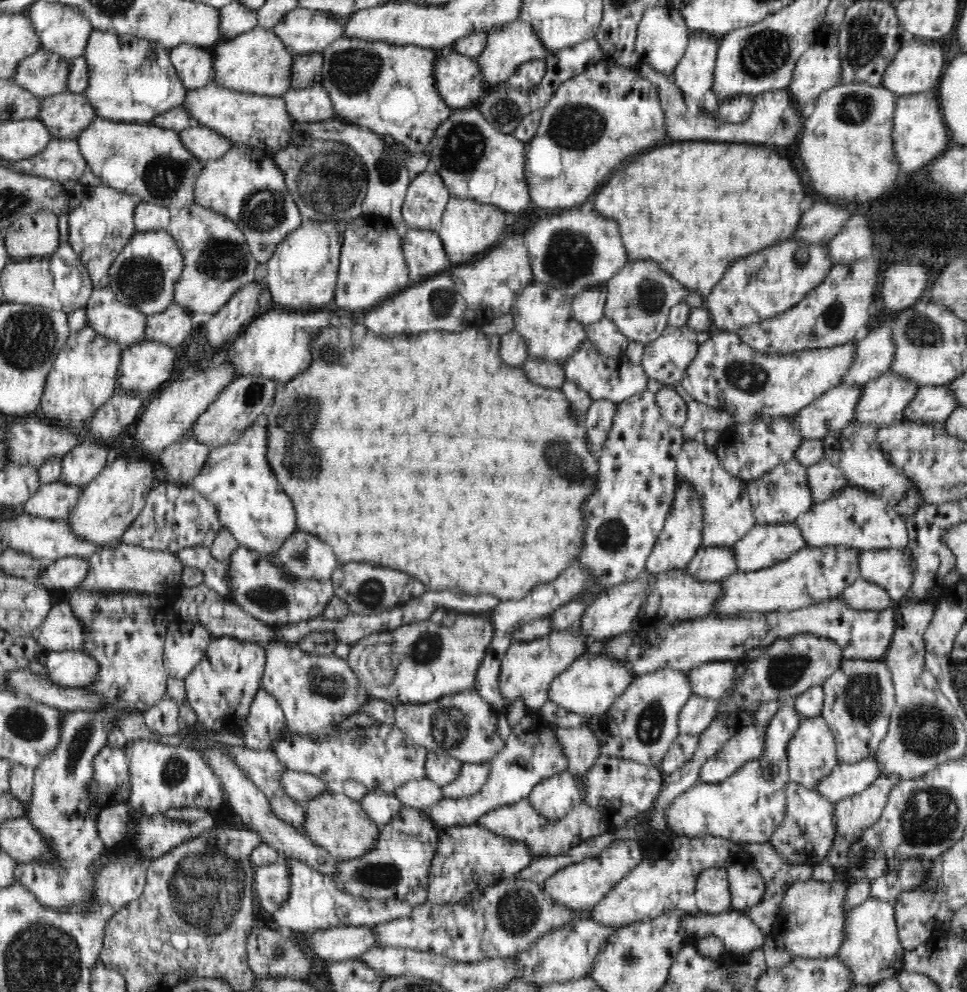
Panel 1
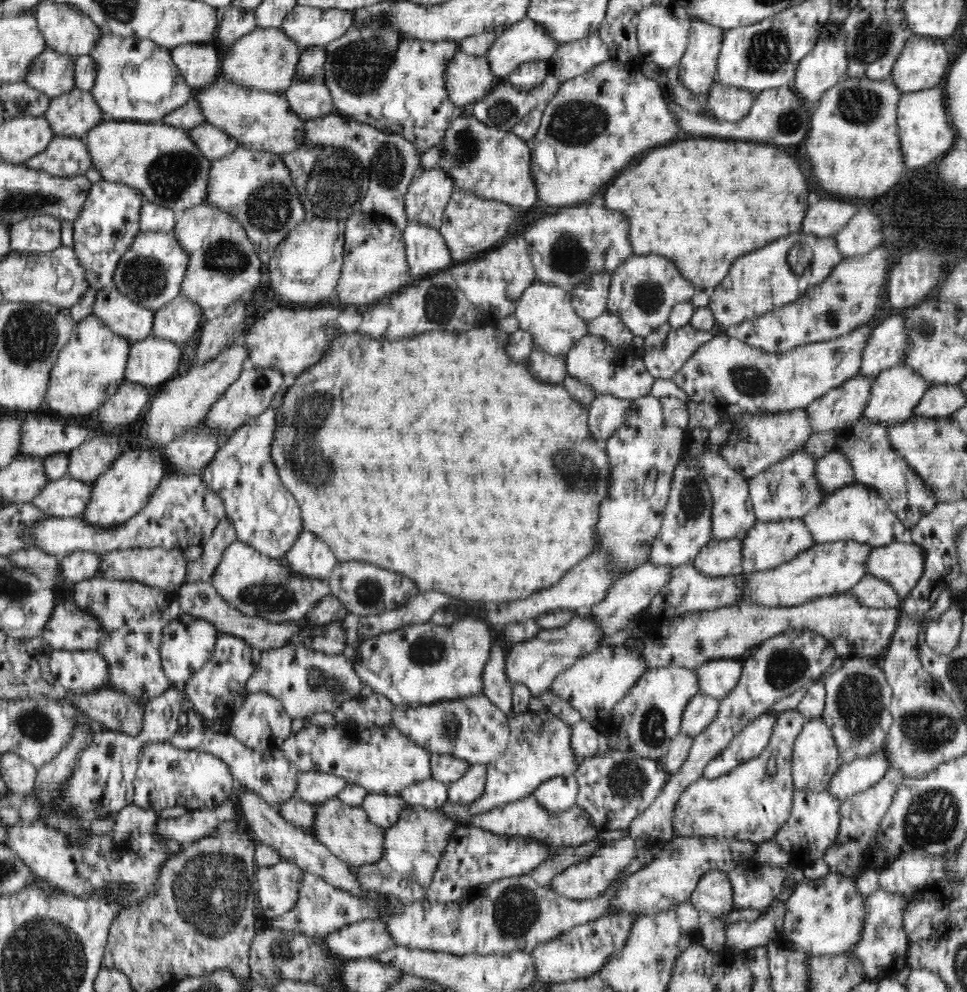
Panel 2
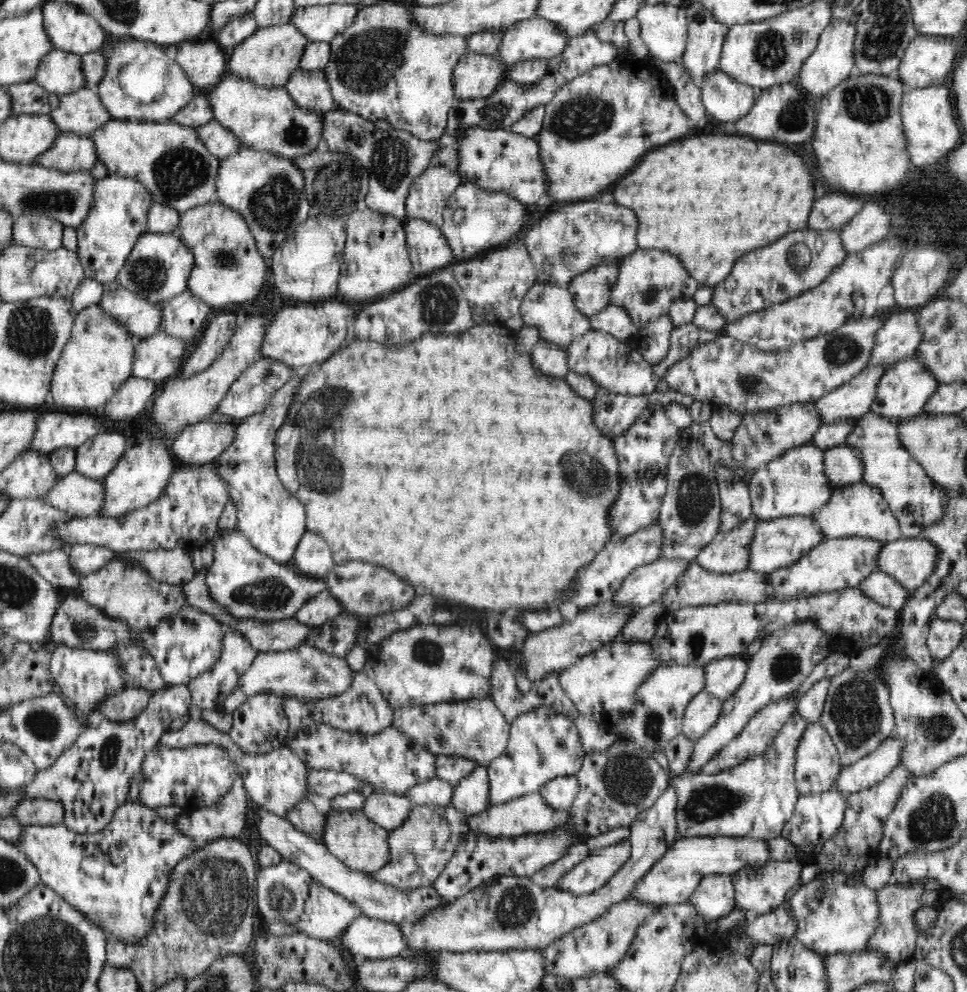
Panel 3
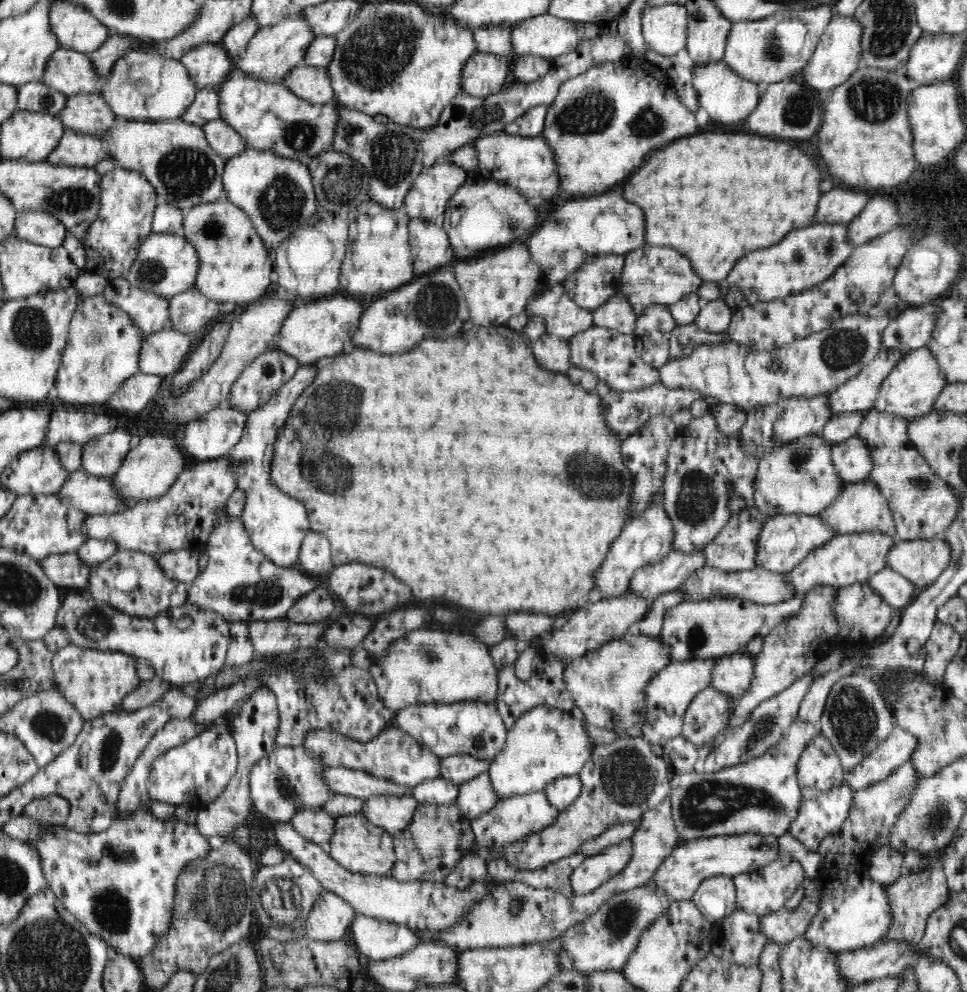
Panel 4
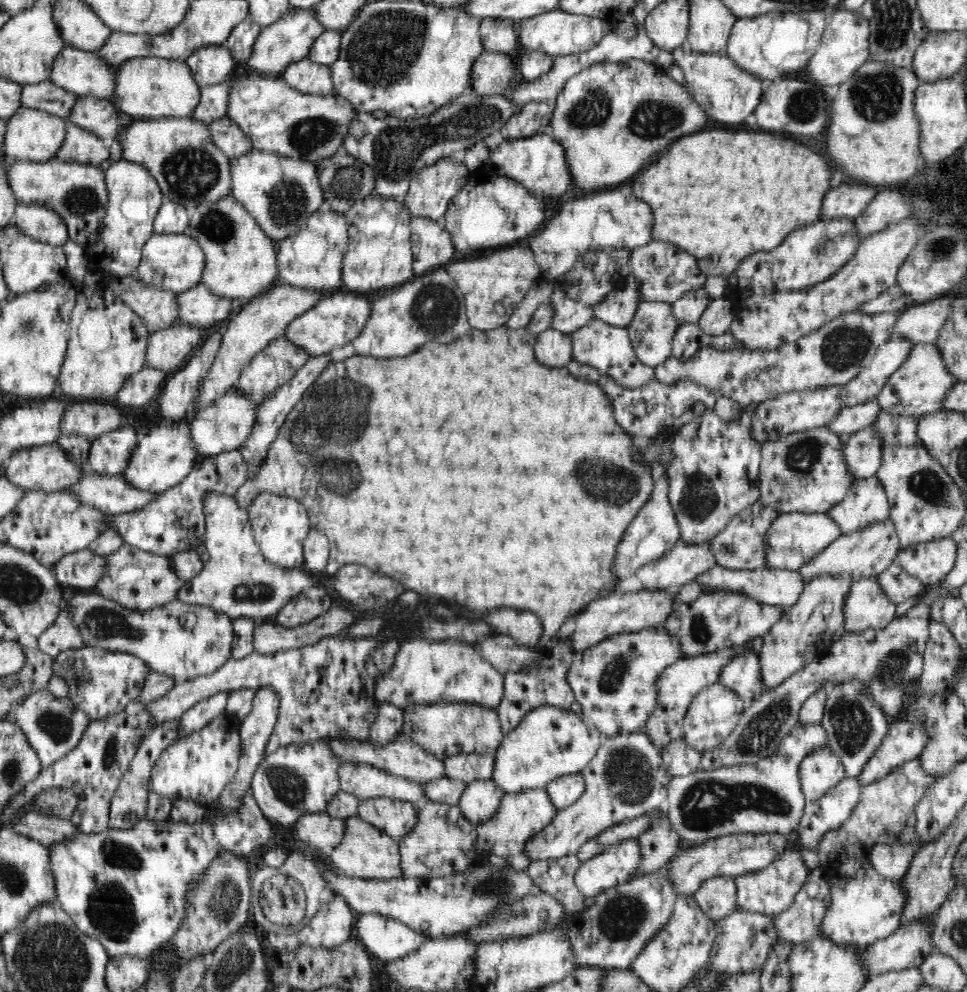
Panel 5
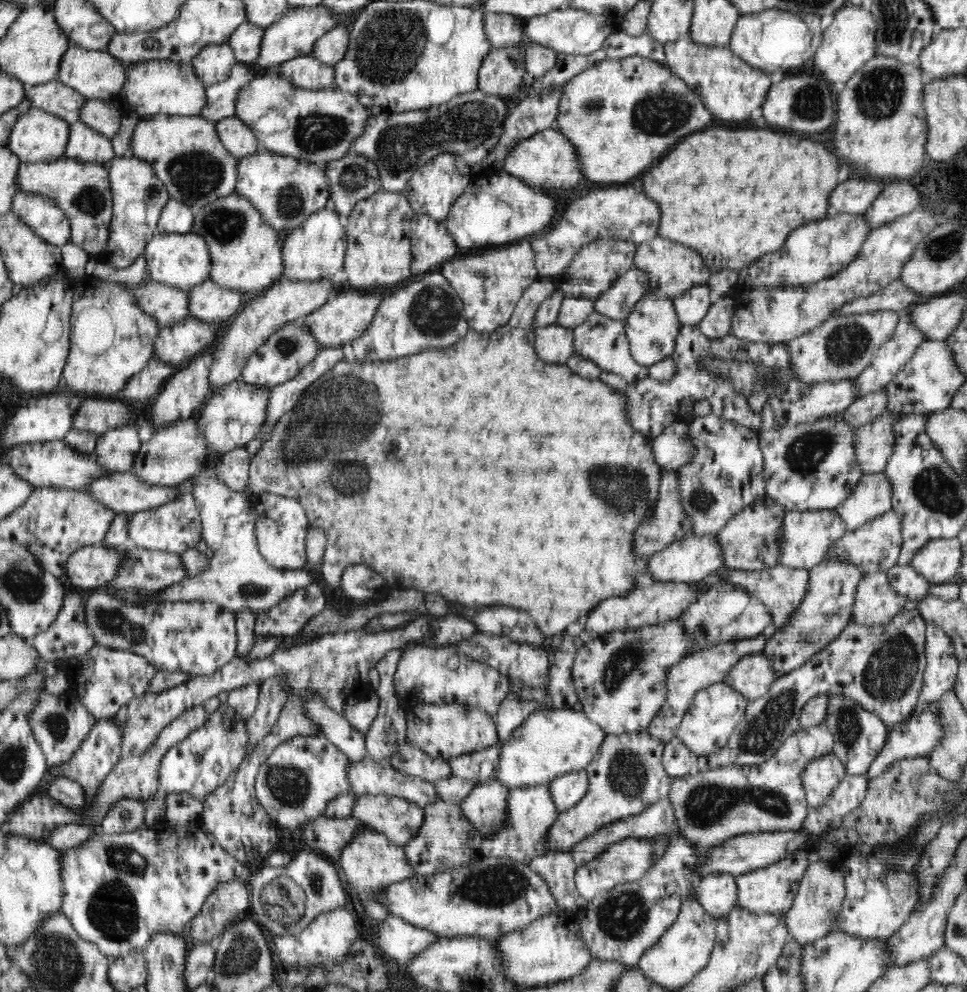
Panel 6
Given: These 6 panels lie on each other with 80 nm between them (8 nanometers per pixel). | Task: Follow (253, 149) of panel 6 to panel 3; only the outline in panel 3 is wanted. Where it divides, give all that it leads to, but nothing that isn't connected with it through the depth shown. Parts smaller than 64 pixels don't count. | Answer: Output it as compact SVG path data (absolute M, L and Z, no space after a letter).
M210 120L210 122L196 127L196 131L210 154L218 160L226 159L242 148L240 139L226 127L220 126L220 123L215 122L215 120Z

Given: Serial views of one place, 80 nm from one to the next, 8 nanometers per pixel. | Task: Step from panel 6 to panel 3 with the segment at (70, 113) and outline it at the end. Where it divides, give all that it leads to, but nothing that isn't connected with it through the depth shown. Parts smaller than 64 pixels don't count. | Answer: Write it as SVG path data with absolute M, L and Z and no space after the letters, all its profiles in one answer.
M36 82L18 83L7 87L12 98L12 115L50 114L58 106L59 96L46 92Z

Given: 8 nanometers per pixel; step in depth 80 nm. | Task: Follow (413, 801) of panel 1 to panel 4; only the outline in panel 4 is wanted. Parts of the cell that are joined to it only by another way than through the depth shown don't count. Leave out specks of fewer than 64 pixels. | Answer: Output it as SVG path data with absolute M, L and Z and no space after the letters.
M436 777L413 786L412 794L418 804L454 805L459 796L459 788L457 784Z

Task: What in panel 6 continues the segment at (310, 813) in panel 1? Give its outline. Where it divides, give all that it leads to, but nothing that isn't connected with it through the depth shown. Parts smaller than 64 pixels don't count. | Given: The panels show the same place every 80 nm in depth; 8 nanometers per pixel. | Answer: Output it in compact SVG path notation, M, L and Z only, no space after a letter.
M367 825L356 830L334 862L346 884L358 893L366 916L372 920L386 920L391 916L388 907L384 907L380 901L372 900L372 893L377 892L378 889L388 888L388 884L408 880L416 875L412 867L408 866L403 847L392 843L387 836Z

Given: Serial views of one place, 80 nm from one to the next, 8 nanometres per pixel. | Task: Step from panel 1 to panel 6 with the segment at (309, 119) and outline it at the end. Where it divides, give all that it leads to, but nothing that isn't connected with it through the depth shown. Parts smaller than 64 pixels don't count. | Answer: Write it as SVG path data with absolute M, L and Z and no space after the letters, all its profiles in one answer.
M308 54L280 64L278 75L298 88L326 90L326 87L334 86L335 69Z

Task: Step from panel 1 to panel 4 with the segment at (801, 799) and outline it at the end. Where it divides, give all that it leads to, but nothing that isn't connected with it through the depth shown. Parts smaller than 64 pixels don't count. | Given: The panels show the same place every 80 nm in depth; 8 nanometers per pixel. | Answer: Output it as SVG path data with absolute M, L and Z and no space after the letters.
M845 783L822 792L812 799L802 799L796 820L788 826L788 834L805 847L817 852L821 840L839 830L852 808L854 792Z

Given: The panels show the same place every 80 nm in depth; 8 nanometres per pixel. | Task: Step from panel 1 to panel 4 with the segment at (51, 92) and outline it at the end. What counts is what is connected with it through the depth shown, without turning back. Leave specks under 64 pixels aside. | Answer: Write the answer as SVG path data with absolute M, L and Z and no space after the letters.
M60 47L45 65L42 82L68 98L77 93L100 94L106 79L93 68L87 54Z

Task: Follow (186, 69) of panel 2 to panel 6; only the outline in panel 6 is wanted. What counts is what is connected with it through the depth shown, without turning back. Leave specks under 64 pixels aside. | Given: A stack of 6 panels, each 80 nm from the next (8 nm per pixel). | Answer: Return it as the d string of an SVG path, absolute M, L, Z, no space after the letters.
M228 43L205 47L192 61L197 78L205 87L228 79L238 63Z

